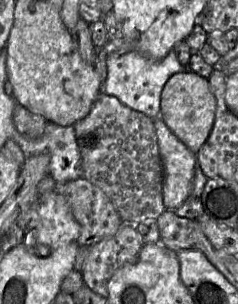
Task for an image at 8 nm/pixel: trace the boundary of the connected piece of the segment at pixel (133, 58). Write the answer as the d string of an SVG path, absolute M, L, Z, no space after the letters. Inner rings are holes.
M132 50L122 55L107 55L107 78L101 92L118 98L127 107L142 112L150 118L160 117L161 92L168 79L176 73L190 71L178 61L175 52L170 51L164 58L154 60Z

